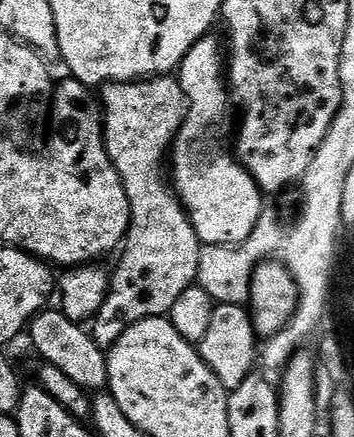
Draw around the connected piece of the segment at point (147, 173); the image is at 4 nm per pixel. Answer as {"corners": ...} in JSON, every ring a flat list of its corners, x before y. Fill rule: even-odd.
{"corners":[[160,76,133,82,106,83,101,90,101,105,105,111,107,151,121,176,125,196,129,196,131,205,131,229,127,232,125,245,121,250,123,259,120,260,115,274,113,270,110,275,111,286,107,289,107,299,93,319,95,343,110,348,114,342,121,340,123,333,133,324,146,318,170,315,177,296,181,296,185,288,196,285,201,243,187,209,169,181,168,171,163,171,163,162,165,166,185,113,185,99,178,77]]}

